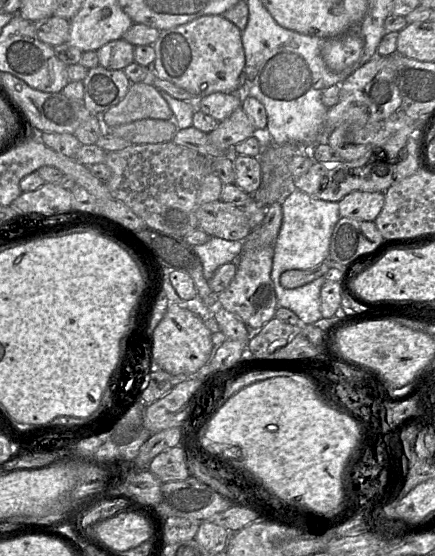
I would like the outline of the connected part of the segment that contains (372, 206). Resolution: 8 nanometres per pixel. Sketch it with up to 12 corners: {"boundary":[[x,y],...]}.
{"boundary":[[353,191],[341,199],[341,217],[374,222],[382,192]]}

